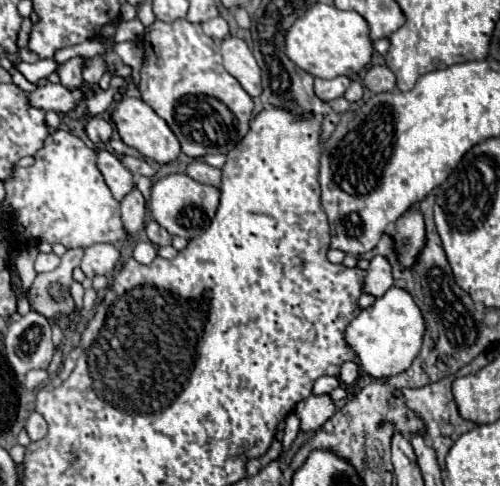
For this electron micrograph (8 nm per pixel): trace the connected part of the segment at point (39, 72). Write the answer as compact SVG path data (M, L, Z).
M41 59L41 61L37 61L37 63L19 63L17 65L17 69L25 75L25 79L29 79L29 81L39 81L39 79L43 79L43 77L47 77L47 75L51 75L53 71L55 71L55 67L57 67L57 63L53 61L53 59Z

